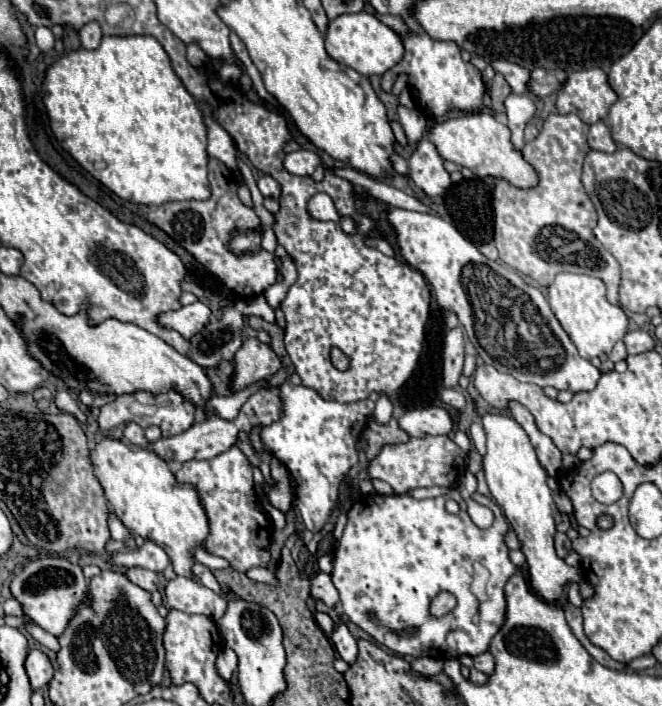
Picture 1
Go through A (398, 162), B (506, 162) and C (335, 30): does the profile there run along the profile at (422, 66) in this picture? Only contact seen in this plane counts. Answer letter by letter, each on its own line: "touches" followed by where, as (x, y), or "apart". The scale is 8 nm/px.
A: apart
B: touches (471, 111)
C: touches (399, 61)

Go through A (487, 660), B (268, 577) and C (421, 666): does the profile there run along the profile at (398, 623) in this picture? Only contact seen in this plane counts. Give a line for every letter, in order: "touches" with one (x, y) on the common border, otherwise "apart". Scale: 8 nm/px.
A: touches (481, 653)
B: apart
C: touches (427, 656)

